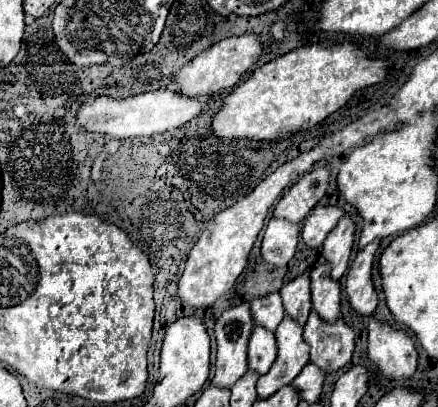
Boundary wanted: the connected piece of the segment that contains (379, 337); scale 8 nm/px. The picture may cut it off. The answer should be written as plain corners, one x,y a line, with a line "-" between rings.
370,320
368,358
384,378
408,380
416,372
418,352
404,330
394,330
378,320

